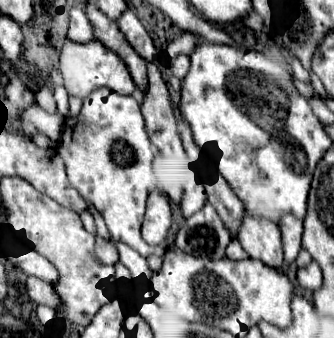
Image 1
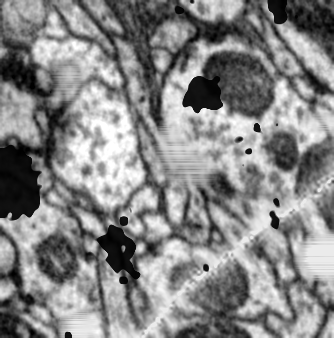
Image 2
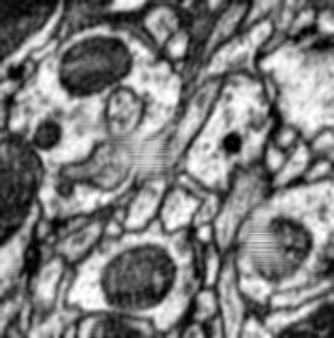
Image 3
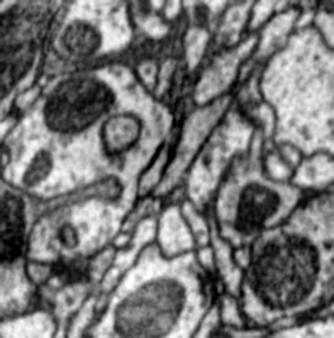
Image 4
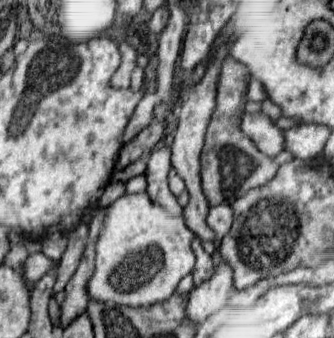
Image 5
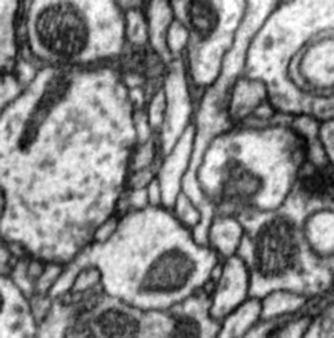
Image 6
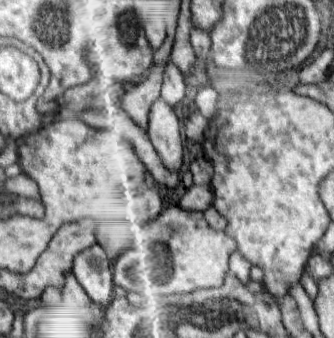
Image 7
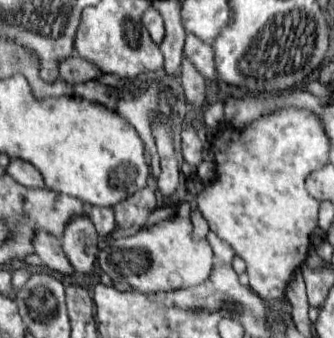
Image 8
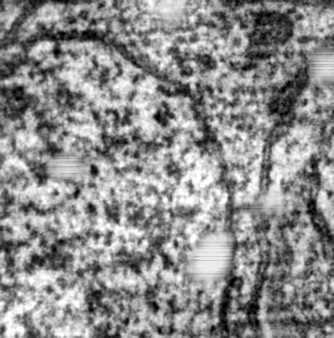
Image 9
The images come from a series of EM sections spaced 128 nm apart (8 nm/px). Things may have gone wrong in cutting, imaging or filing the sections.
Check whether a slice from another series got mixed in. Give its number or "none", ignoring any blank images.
9

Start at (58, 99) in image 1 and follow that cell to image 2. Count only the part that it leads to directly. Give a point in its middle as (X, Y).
(43, 81)

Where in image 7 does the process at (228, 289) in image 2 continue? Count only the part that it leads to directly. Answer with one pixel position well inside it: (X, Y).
(173, 256)

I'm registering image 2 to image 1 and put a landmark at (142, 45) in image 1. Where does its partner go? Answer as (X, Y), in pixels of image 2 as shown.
(122, 41)

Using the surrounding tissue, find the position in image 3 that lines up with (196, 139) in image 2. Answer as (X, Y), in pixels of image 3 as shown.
(140, 125)

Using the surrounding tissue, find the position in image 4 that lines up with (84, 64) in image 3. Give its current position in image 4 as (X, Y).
(76, 101)

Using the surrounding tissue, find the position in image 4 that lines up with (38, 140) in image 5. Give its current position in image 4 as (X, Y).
(56, 181)

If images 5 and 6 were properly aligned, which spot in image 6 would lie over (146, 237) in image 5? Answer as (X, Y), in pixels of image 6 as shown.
(156, 252)

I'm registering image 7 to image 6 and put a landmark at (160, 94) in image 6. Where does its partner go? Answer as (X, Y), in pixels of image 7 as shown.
(172, 88)

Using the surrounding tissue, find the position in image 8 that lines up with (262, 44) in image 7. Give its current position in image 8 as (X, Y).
(263, 44)

